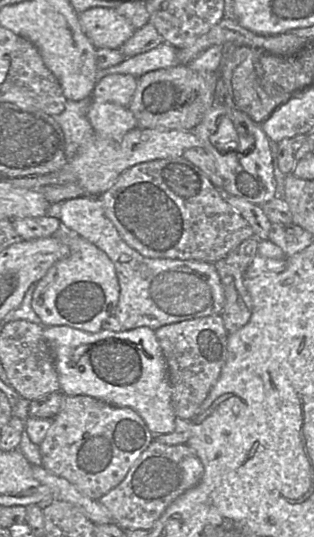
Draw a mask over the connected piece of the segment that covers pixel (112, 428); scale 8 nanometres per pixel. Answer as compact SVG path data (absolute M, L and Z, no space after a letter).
M64 395L59 411L52 418L52 424L39 445L41 466L69 481L85 496L98 500L124 479L130 467L152 440L153 433L132 408L118 407L88 395Z

